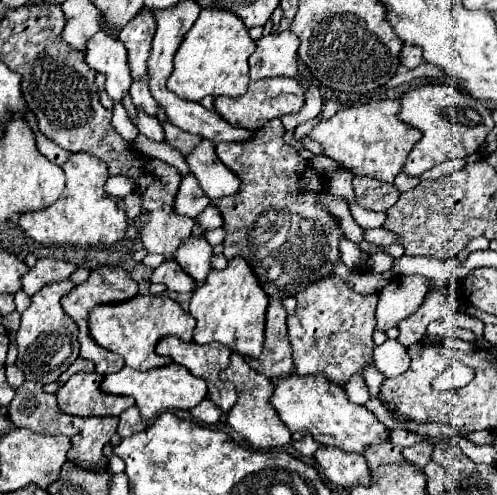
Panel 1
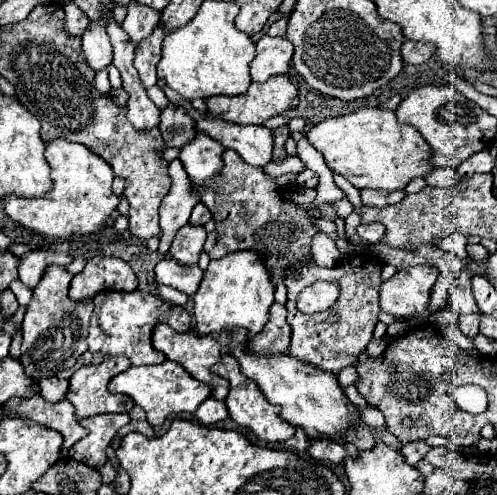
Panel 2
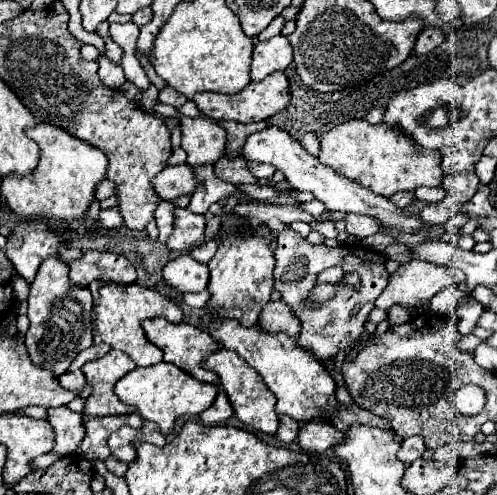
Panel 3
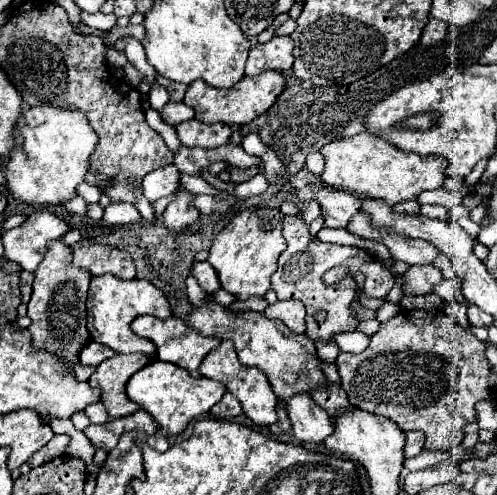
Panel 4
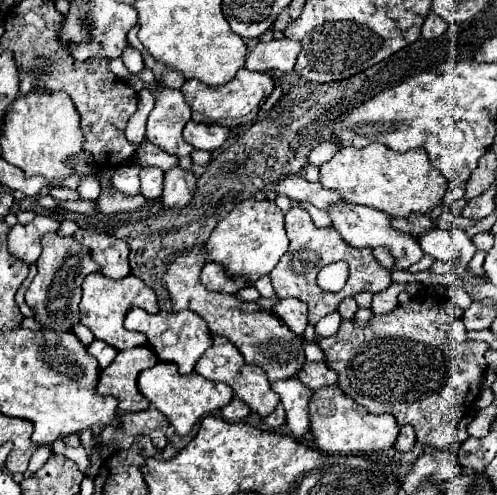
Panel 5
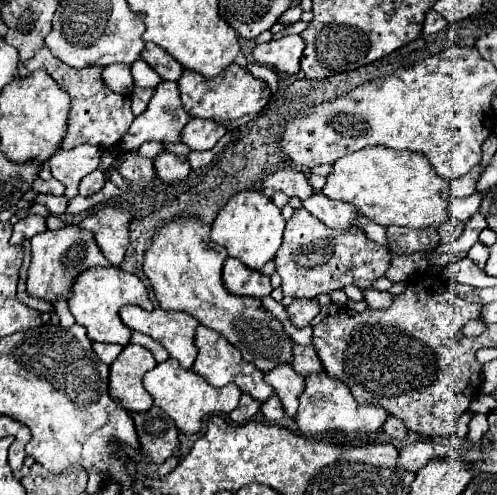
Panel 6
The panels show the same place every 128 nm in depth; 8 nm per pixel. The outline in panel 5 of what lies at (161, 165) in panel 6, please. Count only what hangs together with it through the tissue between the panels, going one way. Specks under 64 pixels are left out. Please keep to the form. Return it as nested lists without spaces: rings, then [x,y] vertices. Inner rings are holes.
[[[180,166],[164,172],[164,192],[162,204],[170,210],[180,210],[186,206],[196,190],[196,178],[190,170],[182,170]]]

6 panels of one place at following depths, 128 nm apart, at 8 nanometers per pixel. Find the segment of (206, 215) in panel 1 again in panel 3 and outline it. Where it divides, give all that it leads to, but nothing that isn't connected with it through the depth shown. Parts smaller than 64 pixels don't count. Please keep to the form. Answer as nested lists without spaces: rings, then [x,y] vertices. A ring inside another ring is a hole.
[[[204,164],[204,168],[192,166],[192,170],[194,170],[194,176],[198,178],[198,186],[196,186],[196,192],[192,194],[188,210],[196,212],[196,214],[206,214],[210,204],[214,204],[221,198],[229,197],[232,194],[236,194],[240,203],[256,204],[256,202],[246,201],[247,195],[237,189],[236,186],[216,177],[214,165]],[[316,199],[310,202],[297,204],[295,206],[310,213],[313,216],[320,216],[326,210],[324,204]]]

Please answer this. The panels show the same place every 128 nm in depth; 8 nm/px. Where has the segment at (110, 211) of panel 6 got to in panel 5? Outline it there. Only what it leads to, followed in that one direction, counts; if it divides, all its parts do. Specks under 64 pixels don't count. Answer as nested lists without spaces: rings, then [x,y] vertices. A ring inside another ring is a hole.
[[[80,228],[74,236],[82,246],[90,248],[92,258],[100,264],[104,276],[124,278],[130,274],[130,266],[128,266],[130,248],[124,240],[112,238],[108,232],[84,230],[84,228]]]

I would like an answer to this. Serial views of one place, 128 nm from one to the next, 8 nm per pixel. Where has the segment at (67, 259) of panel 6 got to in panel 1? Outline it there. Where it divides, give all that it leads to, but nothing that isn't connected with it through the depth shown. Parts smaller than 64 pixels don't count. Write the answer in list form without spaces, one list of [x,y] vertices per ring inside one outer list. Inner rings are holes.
[[[62,280],[60,284],[46,284],[32,296],[30,308],[22,314],[22,326],[16,334],[18,342],[18,360],[16,366],[24,372],[26,380],[36,380],[42,384],[50,384],[58,380],[58,376],[68,370],[68,366],[78,358],[80,342],[78,342],[78,324],[62,310],[60,298],[74,288],[72,280]]]

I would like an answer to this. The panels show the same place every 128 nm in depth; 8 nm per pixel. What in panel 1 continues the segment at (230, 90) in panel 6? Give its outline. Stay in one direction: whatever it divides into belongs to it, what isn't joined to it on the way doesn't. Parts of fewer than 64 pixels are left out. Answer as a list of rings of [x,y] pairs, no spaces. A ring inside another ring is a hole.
[[[272,78],[272,80],[256,80],[250,82],[250,88],[244,96],[238,98],[214,98],[216,112],[228,120],[232,126],[246,128],[246,130],[258,130],[272,118],[282,118],[284,114],[298,112],[304,106],[304,88],[294,78]]]

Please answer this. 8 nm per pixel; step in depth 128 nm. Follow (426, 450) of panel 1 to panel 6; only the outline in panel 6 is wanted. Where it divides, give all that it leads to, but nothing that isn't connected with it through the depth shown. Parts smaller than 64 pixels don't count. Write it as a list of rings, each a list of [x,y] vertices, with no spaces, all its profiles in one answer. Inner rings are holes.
[[[388,416],[388,418],[386,418],[386,422],[382,424],[382,430],[384,430],[388,436],[398,438],[398,440],[402,440],[402,438],[406,436],[404,424],[402,424],[398,418],[394,418],[394,416]]]

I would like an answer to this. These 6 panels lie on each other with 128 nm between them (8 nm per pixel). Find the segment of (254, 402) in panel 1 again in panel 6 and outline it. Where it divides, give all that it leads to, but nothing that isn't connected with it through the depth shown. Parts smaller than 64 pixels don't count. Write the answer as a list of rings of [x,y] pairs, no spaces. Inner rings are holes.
[[[198,326],[194,332],[194,344],[198,348],[198,358],[192,366],[192,370],[200,376],[204,376],[212,386],[226,386],[226,384],[236,384],[242,392],[250,394],[252,398],[264,402],[268,400],[274,390],[264,382],[264,374],[254,366],[242,360],[242,354],[228,342],[224,336],[220,336],[216,330],[210,330],[206,326]]]

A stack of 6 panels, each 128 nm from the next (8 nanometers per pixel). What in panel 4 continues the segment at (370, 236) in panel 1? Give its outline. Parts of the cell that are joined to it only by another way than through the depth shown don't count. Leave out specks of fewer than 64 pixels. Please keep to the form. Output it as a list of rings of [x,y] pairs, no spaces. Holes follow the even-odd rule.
[[[306,184],[304,188],[294,188],[298,200],[316,200],[320,204],[326,226],[346,228],[350,218],[360,210],[362,200],[356,194],[344,190],[332,190],[320,184]]]

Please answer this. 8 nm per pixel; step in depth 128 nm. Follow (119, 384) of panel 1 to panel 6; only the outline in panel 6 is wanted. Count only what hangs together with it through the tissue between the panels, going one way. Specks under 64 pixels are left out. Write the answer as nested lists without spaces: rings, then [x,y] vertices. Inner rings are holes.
[[[170,358],[170,360],[158,364],[156,368],[152,368],[144,376],[144,388],[154,398],[154,404],[160,406],[176,422],[176,428],[184,434],[200,432],[204,420],[210,414],[216,414],[216,412],[226,412],[228,414],[228,412],[232,412],[236,408],[238,400],[240,400],[240,394],[242,394],[236,384],[228,384],[224,388],[210,386],[200,374],[180,368],[180,364],[176,364],[174,358]]]

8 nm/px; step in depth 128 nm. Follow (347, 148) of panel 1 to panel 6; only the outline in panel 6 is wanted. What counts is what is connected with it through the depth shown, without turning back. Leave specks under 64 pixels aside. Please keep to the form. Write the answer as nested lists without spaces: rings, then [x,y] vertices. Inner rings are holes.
[[[368,146],[368,148],[364,148],[364,150],[346,154],[346,156],[342,156],[340,160],[336,160],[336,162],[334,162],[334,172],[328,176],[326,186],[322,188],[322,194],[328,196],[328,198],[332,198],[332,200],[344,200],[344,202],[354,204],[356,210],[358,210],[362,216],[374,220],[374,222],[380,224],[380,226],[408,226],[408,228],[438,228],[438,226],[442,226],[442,224],[450,218],[450,204],[452,204],[452,200],[454,200],[450,182],[444,180],[442,176],[436,176],[436,170],[430,168],[430,164],[428,164],[428,160],[426,160],[424,156],[414,154],[414,152],[398,152],[398,150],[392,150],[392,148],[386,148],[386,146]]]

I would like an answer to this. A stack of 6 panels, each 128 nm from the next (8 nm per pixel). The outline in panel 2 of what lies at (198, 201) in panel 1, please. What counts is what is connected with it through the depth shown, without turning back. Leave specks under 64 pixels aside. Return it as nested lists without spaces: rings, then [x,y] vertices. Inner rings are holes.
[[[180,160],[168,162],[168,174],[172,178],[172,188],[168,196],[160,204],[160,254],[168,254],[168,248],[176,236],[176,232],[188,224],[192,208],[198,202],[198,196],[192,192],[192,180],[186,176]]]

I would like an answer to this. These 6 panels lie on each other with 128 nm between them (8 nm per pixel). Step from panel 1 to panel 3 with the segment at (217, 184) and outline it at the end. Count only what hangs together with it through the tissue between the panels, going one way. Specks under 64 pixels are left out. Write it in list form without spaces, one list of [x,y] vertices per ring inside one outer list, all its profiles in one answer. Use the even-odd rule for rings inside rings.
[[[182,118],[182,148],[188,154],[186,164],[206,164],[216,162],[224,154],[226,132],[224,128],[206,118]]]

